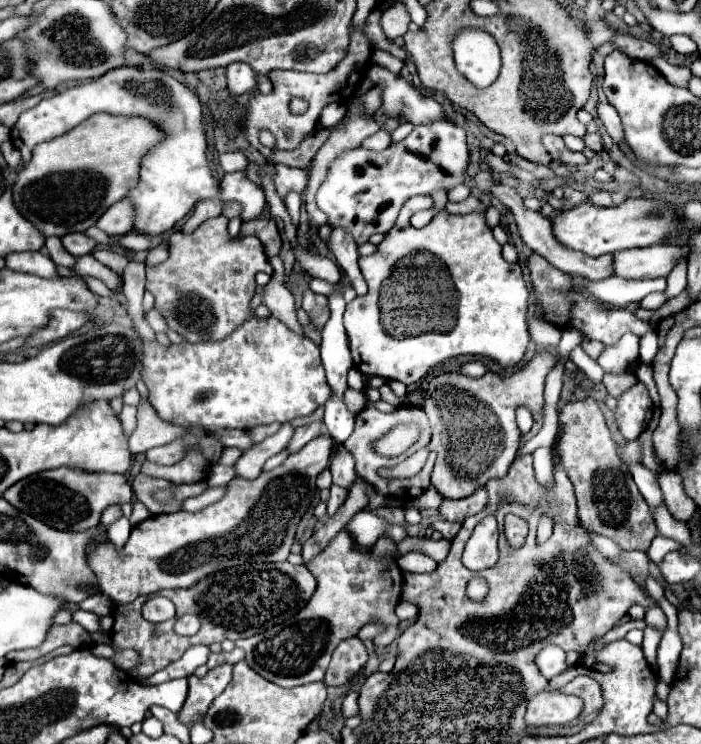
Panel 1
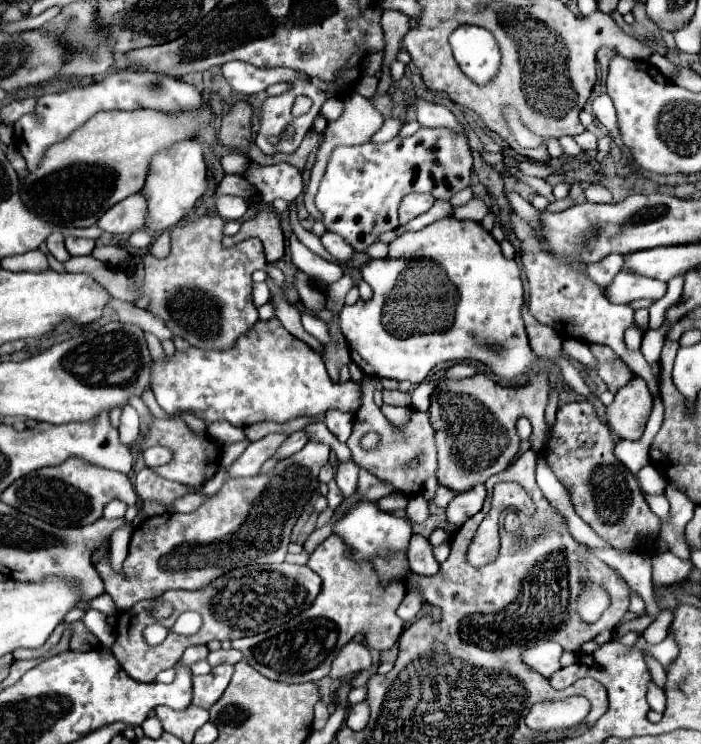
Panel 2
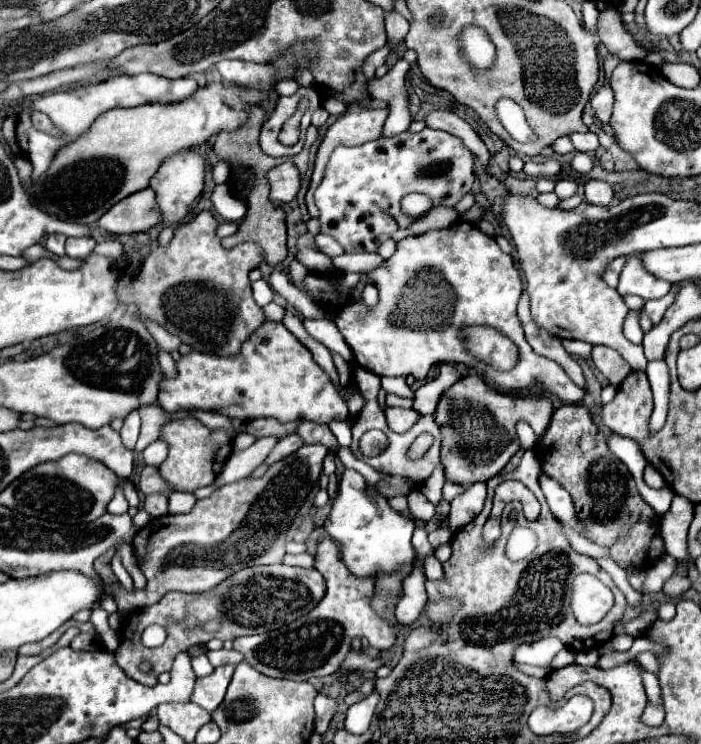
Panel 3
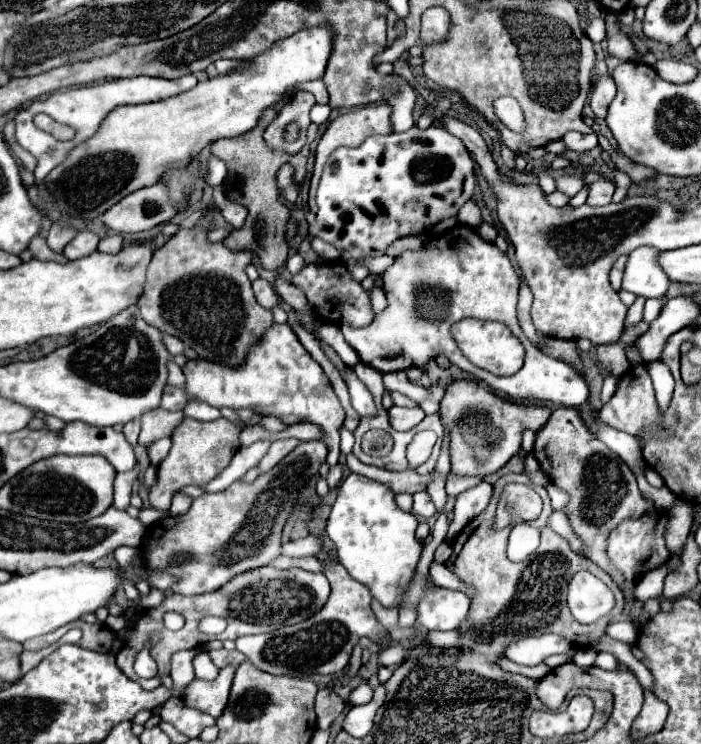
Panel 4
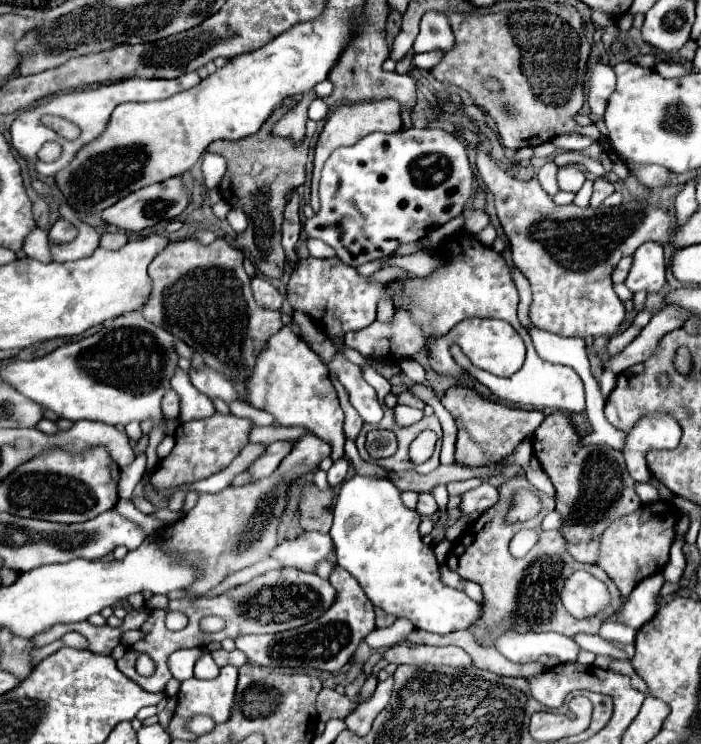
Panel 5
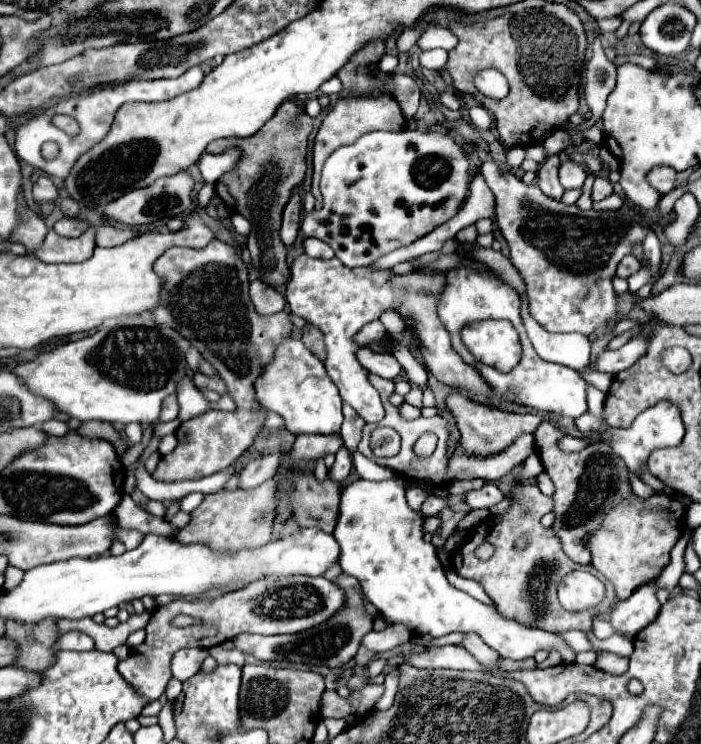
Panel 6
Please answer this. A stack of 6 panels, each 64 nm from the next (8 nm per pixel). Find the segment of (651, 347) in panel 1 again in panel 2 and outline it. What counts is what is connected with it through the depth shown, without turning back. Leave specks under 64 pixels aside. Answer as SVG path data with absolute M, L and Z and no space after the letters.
M664 324L662 328L658 328L658 330L646 330L646 332L644 332L640 350L642 350L644 358L646 358L650 364L658 362L658 358L660 358L660 350L662 350L664 334L666 334L666 324Z

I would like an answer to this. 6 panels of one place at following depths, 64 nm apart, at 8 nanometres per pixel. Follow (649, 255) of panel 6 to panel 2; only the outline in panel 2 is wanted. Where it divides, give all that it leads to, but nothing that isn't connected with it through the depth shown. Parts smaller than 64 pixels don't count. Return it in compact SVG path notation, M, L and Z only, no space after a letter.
M620 272L610 286L602 288L610 302L614 304L630 304L640 298L662 298L666 292L666 282L638 276L632 272Z

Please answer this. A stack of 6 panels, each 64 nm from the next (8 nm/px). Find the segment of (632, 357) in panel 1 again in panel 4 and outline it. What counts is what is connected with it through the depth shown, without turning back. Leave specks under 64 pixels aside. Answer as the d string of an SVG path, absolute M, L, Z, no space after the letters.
M640 296L630 308L628 308L628 314L626 314L626 320L624 320L624 328L634 328L640 320L642 320L642 308L644 308L644 298Z

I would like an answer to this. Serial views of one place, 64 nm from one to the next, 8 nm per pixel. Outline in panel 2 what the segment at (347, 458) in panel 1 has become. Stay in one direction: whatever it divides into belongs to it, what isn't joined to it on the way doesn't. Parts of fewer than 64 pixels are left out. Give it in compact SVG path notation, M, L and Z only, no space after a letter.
M350 460L350 462L340 462L336 468L336 476L334 476L338 488L344 492L344 496L348 498L354 490L356 490L356 480L358 480L358 466Z

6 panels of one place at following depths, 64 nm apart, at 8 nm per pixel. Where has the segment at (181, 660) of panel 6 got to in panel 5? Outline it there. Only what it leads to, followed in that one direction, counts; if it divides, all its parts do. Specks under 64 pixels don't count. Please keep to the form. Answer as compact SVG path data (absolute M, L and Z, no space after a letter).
M190 648L190 650L180 650L180 652L174 652L170 656L170 664L172 664L172 670L176 672L174 678L178 682L184 682L184 680L190 680L194 676L194 662L202 656L204 648Z

